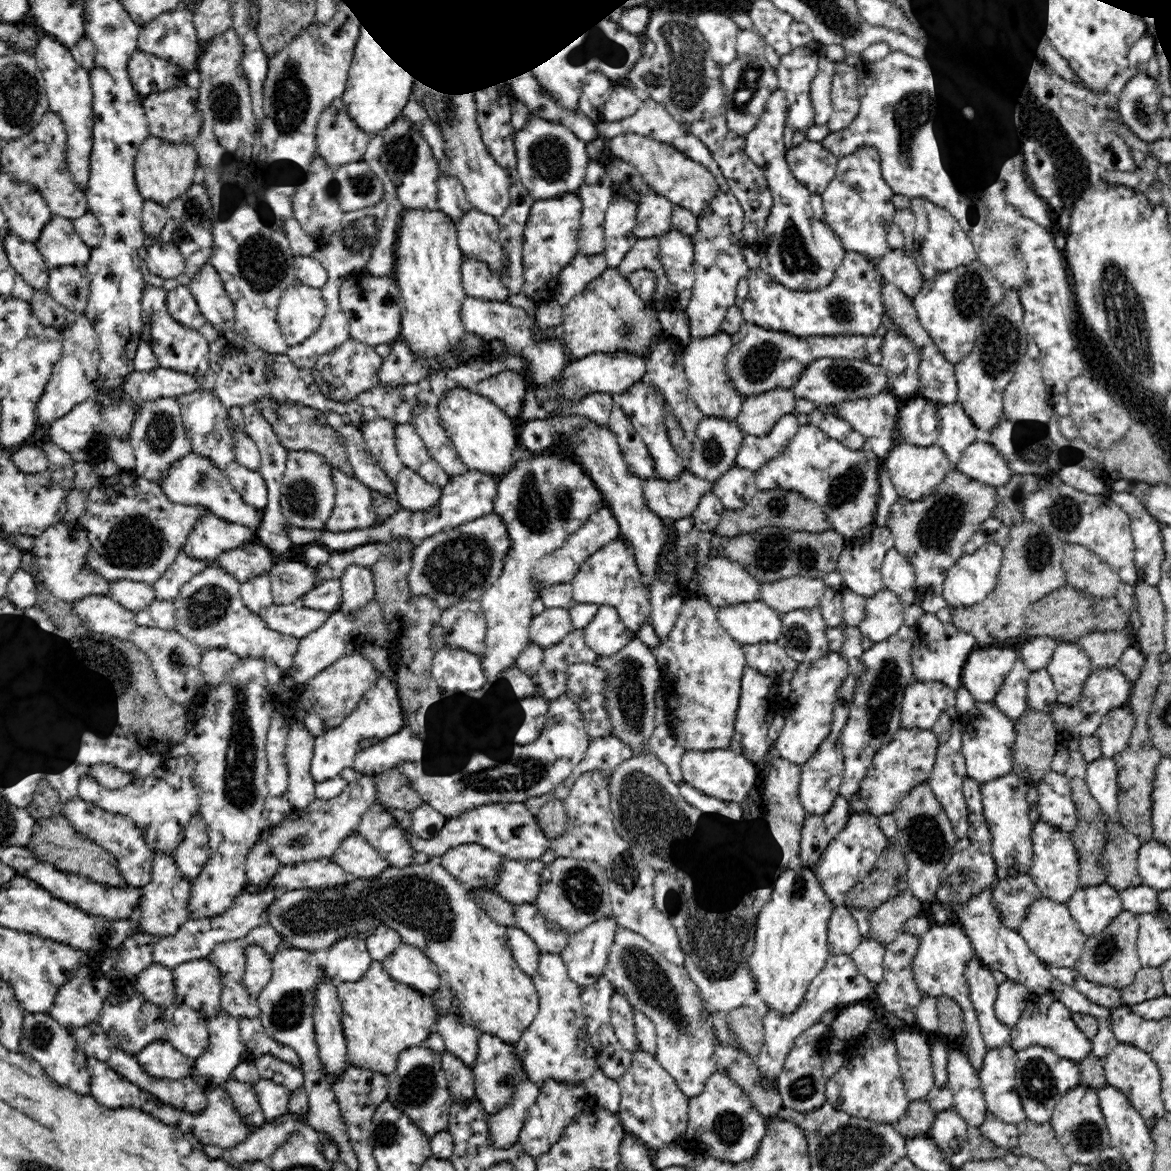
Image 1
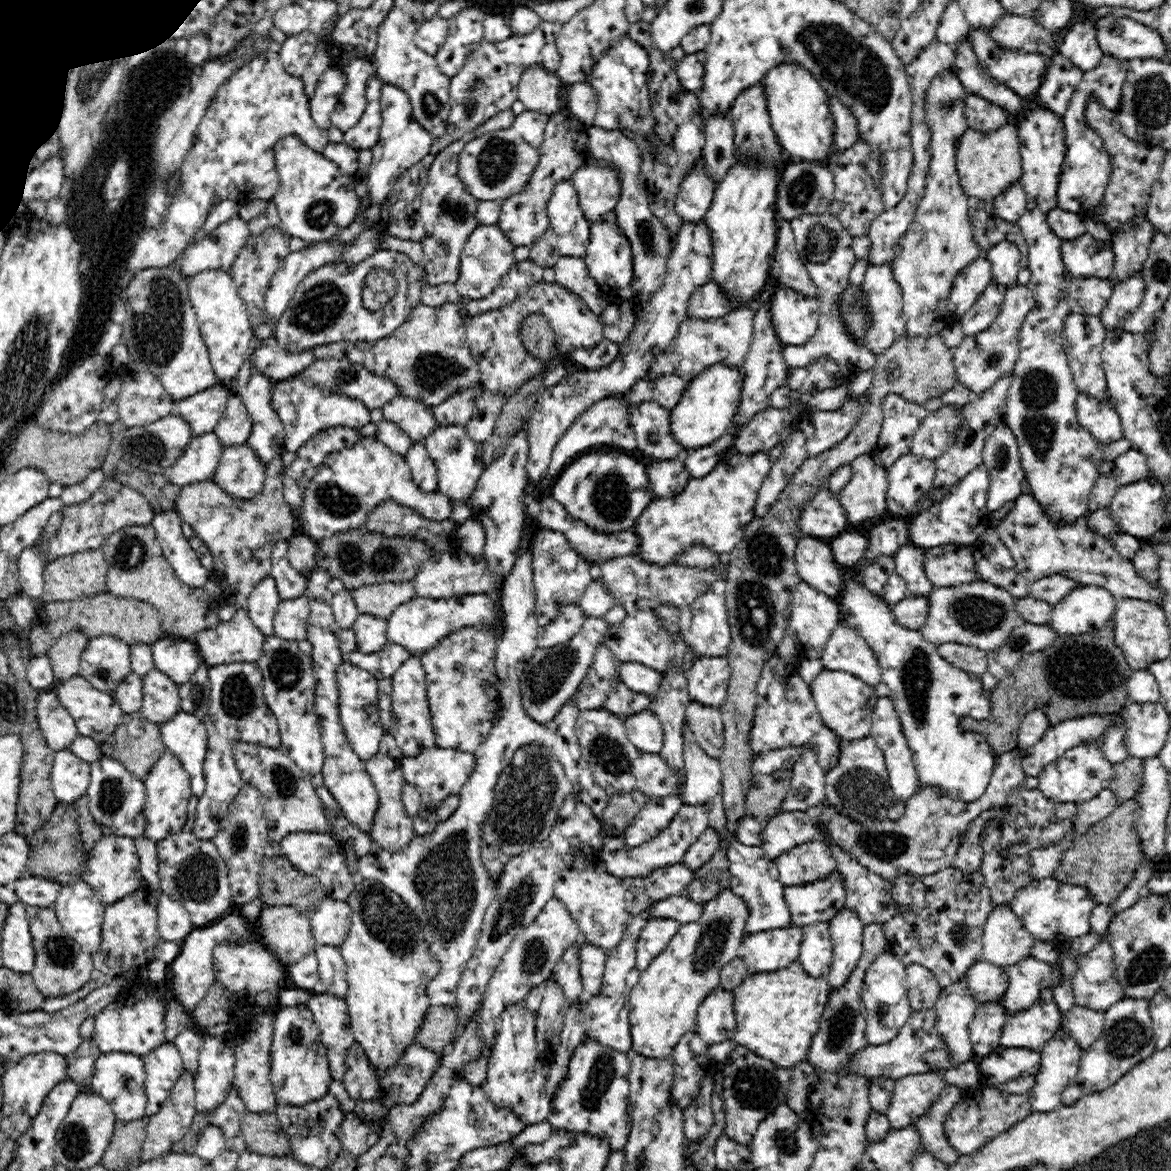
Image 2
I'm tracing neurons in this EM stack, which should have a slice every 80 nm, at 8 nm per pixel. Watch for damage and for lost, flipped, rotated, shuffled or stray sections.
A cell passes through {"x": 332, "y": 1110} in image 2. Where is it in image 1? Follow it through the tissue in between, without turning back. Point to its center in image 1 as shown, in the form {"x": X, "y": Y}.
{"x": 843, "y": 1150}

